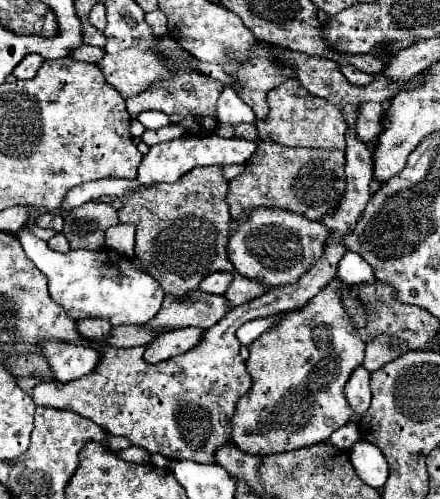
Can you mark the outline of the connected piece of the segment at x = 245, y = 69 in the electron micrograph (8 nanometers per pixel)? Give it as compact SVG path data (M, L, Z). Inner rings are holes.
M267 45L253 47L251 59L245 65L239 65L235 61L225 63L225 71L239 81L241 87L235 87L239 97L253 109L255 117L267 119L269 107L265 101L265 95L271 87L277 87L281 81L295 75L293 69L277 65L273 59L273 53Z

